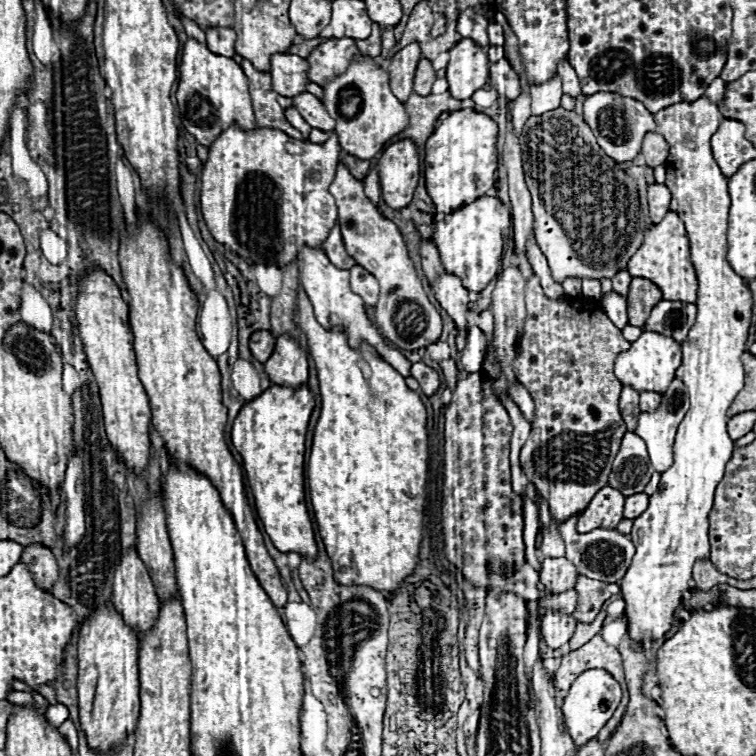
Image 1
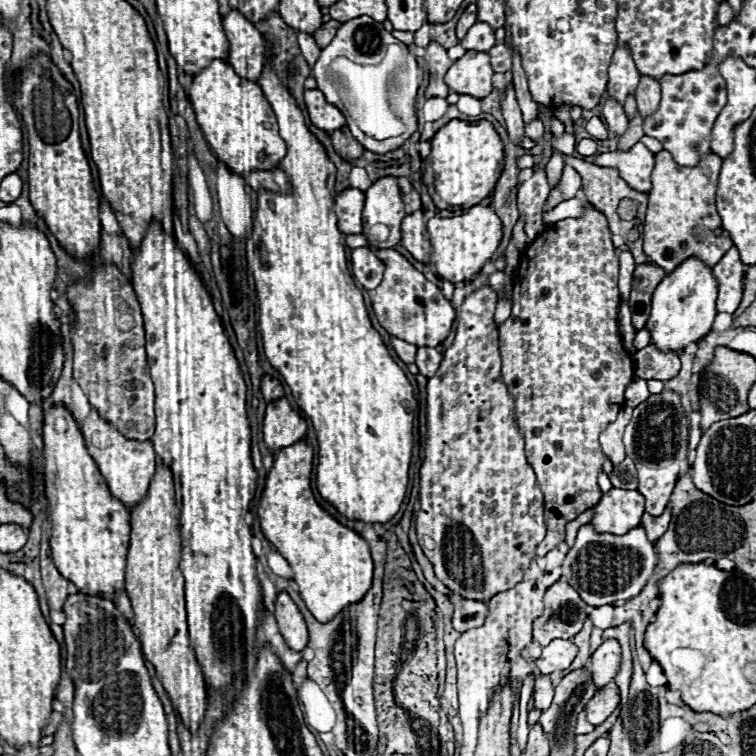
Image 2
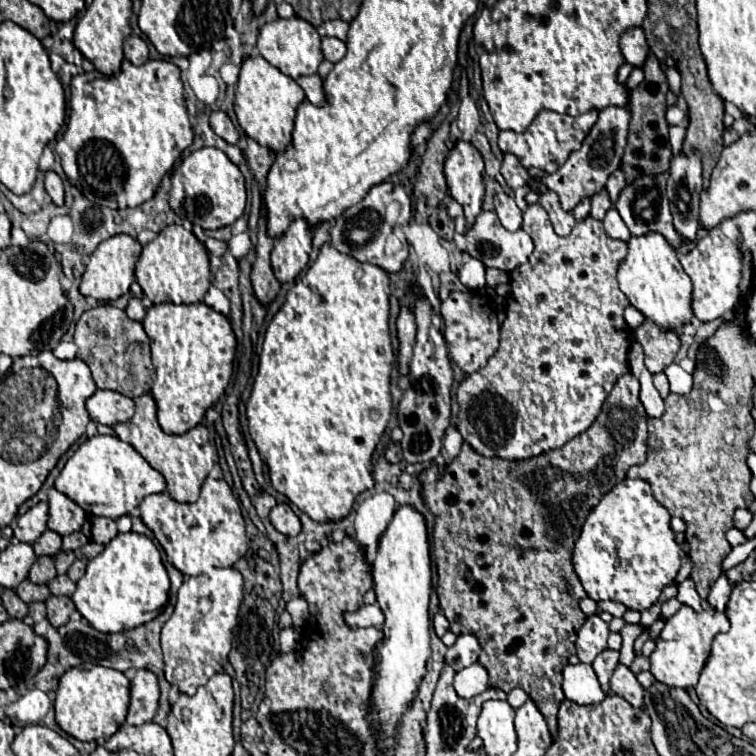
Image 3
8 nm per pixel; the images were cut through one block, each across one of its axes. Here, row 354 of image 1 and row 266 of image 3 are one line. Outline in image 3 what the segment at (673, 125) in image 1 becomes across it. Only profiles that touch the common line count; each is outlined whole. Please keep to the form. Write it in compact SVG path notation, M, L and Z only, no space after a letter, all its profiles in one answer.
M710 228L708 234L698 240L694 250L688 254L680 254L680 264L684 272L692 280L692 312L700 322L710 322L726 312L730 312L738 302L738 284L742 278L742 262L740 262L740 248L736 242L726 238L720 228Z

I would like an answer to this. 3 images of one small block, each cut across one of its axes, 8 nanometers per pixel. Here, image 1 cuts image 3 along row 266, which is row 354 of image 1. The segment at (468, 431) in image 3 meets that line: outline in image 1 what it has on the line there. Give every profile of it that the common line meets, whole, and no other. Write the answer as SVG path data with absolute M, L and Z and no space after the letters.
M536 274L530 276L526 282L524 334L512 370L530 390L536 404L530 434L536 444L532 482L558 522L584 512L594 494L608 484L614 456L626 432L618 410L622 384L614 376L614 360L626 348L630 348L630 342L624 340L622 330L612 324L600 304L568 294L552 300L544 294L540 278Z

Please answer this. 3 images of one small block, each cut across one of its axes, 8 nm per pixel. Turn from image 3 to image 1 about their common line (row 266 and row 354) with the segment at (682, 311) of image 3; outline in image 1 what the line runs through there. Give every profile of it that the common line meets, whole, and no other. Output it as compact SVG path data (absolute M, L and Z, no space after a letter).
M644 330L636 342L632 342L632 348L626 352L620 352L616 358L614 374L622 384L630 384L638 392L650 390L650 392L666 392L670 382L674 380L674 372L682 364L682 348L672 336L664 336L660 332Z

